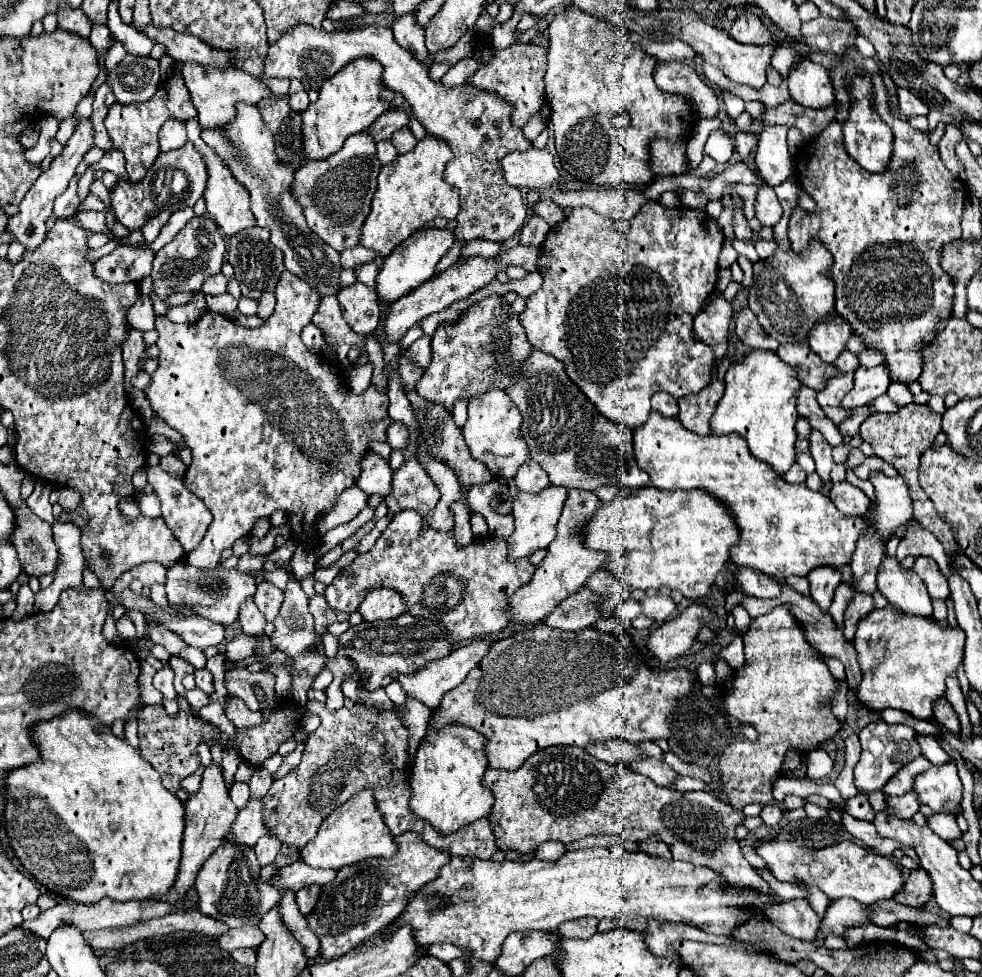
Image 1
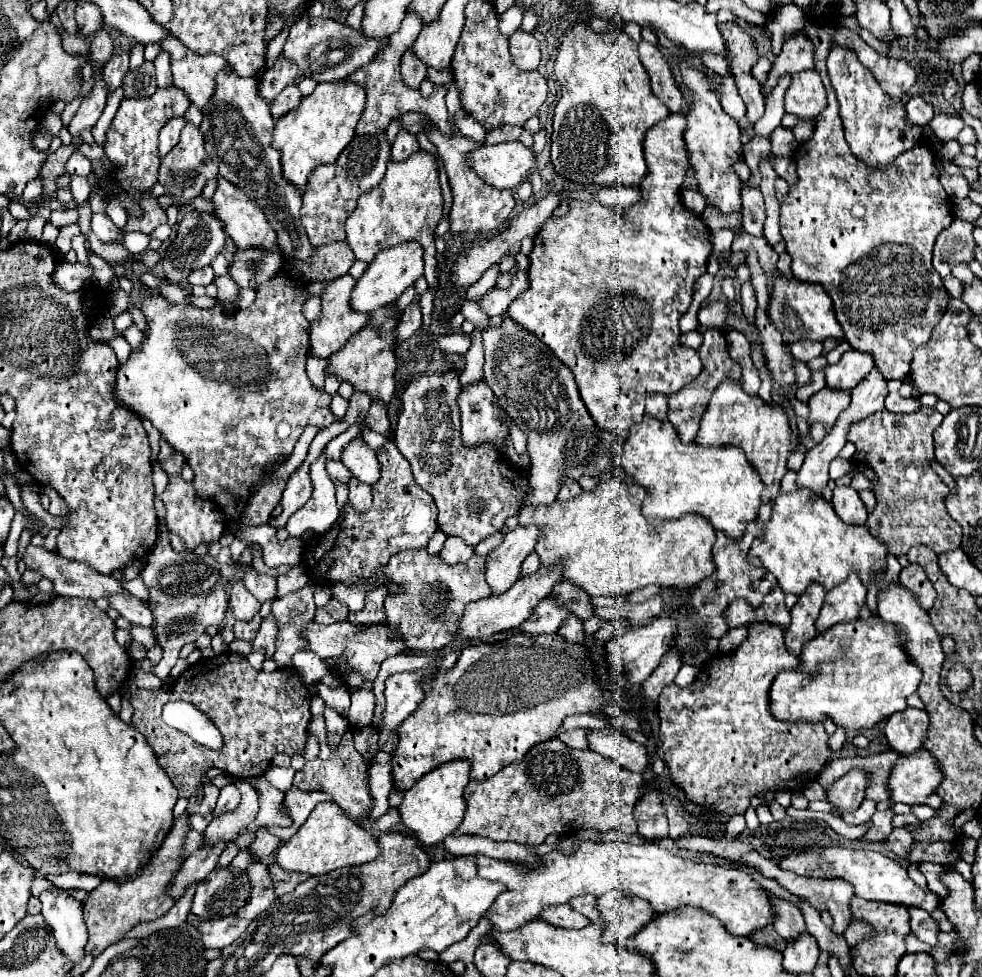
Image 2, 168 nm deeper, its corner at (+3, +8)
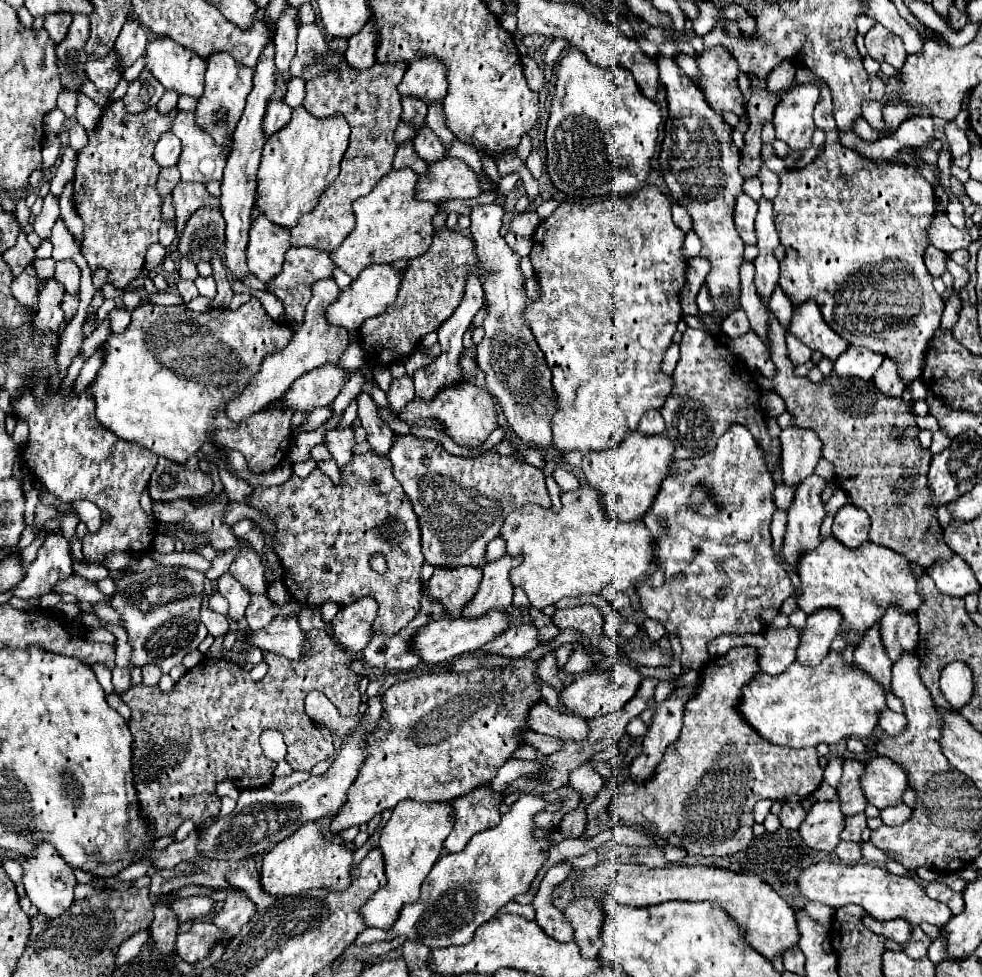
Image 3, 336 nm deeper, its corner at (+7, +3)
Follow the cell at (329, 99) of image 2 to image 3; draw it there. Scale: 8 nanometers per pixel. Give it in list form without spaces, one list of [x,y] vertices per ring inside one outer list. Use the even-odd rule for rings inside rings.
[[[303,105],[293,109],[291,121],[277,133],[267,137],[257,181],[255,213],[267,215],[269,221],[281,227],[295,227],[303,213],[309,213],[319,199],[319,193],[327,189],[339,175],[339,163],[349,143],[347,119],[337,113],[331,117],[315,117]]]

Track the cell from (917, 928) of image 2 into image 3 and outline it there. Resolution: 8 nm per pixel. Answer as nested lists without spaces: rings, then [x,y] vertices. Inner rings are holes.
[[[867,915],[863,919],[863,923],[873,931],[873,933],[879,933],[887,939],[893,939],[901,945],[909,943],[911,941],[911,931],[913,931],[913,925],[905,919],[891,919],[891,921],[879,921],[879,919],[873,919],[871,915]]]

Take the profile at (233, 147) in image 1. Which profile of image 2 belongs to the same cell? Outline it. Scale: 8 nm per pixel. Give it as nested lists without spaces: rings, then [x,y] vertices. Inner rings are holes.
[[[223,70],[219,72],[219,76],[215,76],[215,92],[207,108],[203,108],[203,122],[199,126],[201,134],[205,136],[207,154],[219,166],[219,176],[233,182],[237,188],[247,192],[247,196],[255,198],[259,206],[263,206],[269,224],[279,236],[279,246],[283,254],[307,262],[315,246],[309,244],[307,234],[303,232],[303,224],[299,220],[299,188],[293,188],[293,184],[289,184],[281,176],[281,156],[277,150],[271,148],[273,124],[275,120],[271,118],[269,104],[257,94],[255,78],[241,78],[233,70]]]

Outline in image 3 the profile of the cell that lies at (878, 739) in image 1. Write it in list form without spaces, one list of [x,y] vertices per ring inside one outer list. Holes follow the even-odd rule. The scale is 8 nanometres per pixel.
[[[839,797],[831,801],[817,801],[801,823],[799,833],[811,849],[833,851],[841,839],[841,831],[845,829],[845,819]]]

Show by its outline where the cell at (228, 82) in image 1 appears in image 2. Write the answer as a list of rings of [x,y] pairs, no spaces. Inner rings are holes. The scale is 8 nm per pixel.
[[[173,36],[163,40],[161,48],[171,56],[171,72],[175,86],[181,88],[197,108],[203,108],[215,92],[215,74],[229,68],[229,64],[215,54],[199,56],[187,50]]]

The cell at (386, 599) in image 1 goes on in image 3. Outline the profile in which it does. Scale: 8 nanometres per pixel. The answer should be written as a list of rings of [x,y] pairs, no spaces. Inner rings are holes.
[[[363,597],[339,609],[331,621],[335,639],[349,651],[363,651],[373,637],[373,621],[377,617],[377,601]]]

